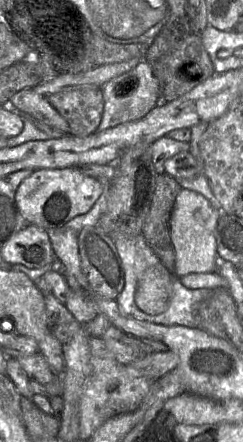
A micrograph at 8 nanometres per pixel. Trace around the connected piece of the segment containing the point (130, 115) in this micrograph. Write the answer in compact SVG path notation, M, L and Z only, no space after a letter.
M146 60L139 61L130 71L107 81L102 86L102 92L104 110L96 132L139 120L162 101L159 79Z

